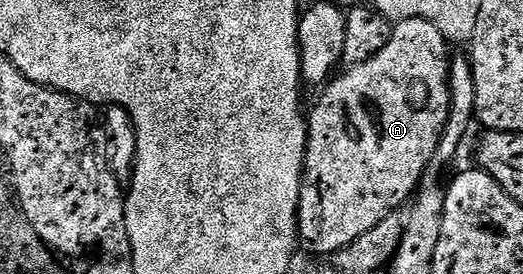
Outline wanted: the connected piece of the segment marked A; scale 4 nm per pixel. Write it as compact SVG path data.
M400 20L390 29L385 46L369 62L361 66L350 69L338 80L332 79L330 83L322 89L319 101L315 104L311 116L306 121L307 126L307 153L303 159L303 181L299 191L299 221L297 240L307 252L312 252L315 256L334 257L335 253L341 251L345 246L349 246L363 234L369 234L369 230L376 228L385 217L398 213L399 207L403 203L414 197L418 187L423 182L423 175L427 173L427 168L431 164L431 159L435 157L435 151L439 145L439 139L443 133L443 128L447 125L447 115L451 112L451 93L449 89L449 55L443 49L445 45L444 37L440 36L438 28L433 24L428 24L425 20Z

